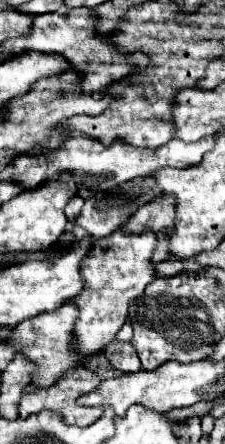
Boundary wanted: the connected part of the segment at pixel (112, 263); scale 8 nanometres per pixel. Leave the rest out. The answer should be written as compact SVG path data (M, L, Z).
M116 229L108 237L94 239L88 255L82 261L80 275L84 281L84 287L80 295L76 295L72 301L78 307L80 315L72 331L72 339L68 349L74 355L80 357L92 357L100 351L104 351L120 331L120 327L128 319L128 305L142 295L142 289L146 289L148 283L152 283L154 277L154 265L150 263L150 255L156 247L158 239L156 233L144 231L142 235L126 233L122 229Z

